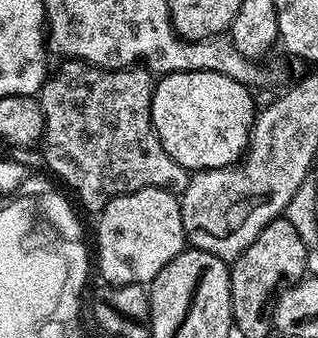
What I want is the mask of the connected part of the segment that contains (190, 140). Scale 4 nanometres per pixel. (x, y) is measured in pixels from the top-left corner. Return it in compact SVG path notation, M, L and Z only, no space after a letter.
M214 71L170 73L155 82L152 91L152 125L164 150L181 167L189 171L225 169L245 156L252 124L256 121L258 105L252 102L253 90L226 75Z

